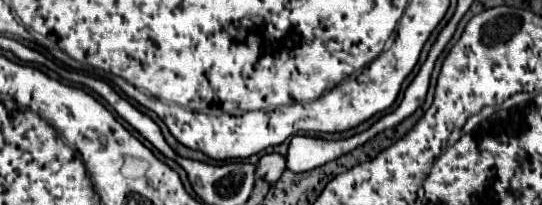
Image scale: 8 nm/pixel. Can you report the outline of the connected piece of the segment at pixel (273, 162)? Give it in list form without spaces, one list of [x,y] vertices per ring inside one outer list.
[[[268,153],[264,157],[260,157],[258,165],[256,165],[256,177],[268,181],[268,183],[276,183],[280,179],[280,175],[286,169],[286,159],[278,153]]]

